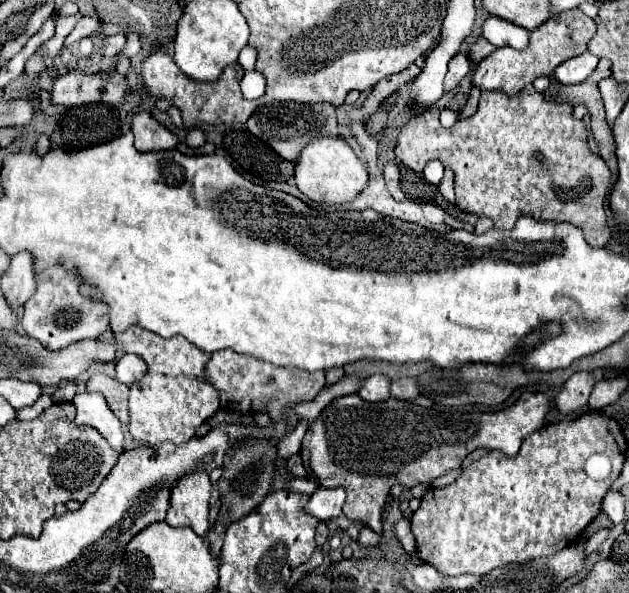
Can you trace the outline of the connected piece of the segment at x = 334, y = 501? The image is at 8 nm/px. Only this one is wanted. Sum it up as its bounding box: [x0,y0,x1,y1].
[305,488,345,522]

